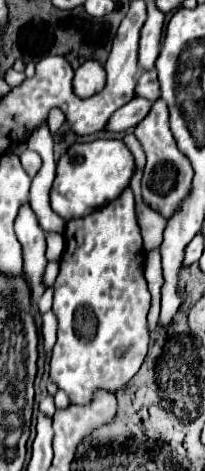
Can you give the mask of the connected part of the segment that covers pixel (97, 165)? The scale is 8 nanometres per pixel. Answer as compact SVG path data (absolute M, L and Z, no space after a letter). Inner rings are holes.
M97 139L91 143L73 145L57 163L57 177L51 187L51 207L65 221L85 217L101 205L107 205L129 187L135 173L135 159L123 141Z

